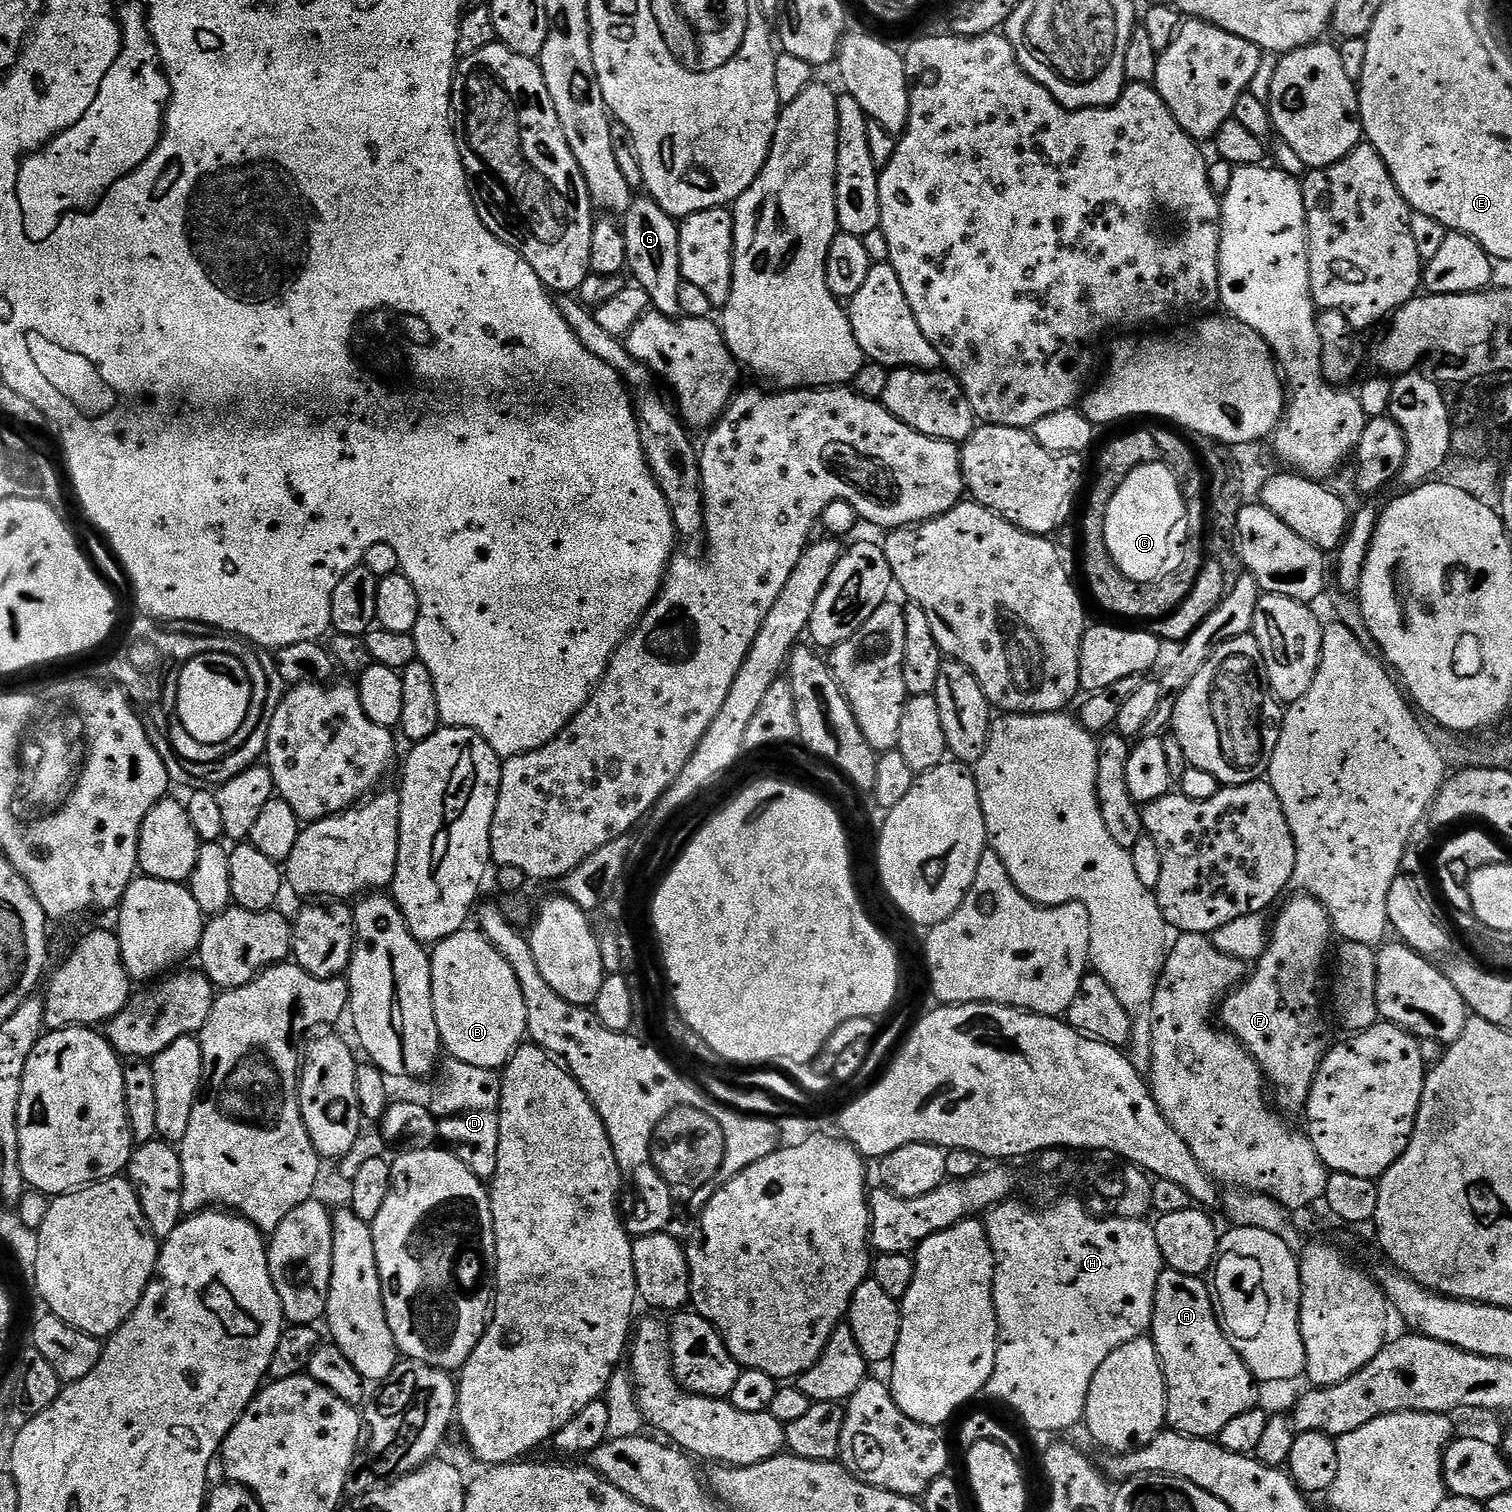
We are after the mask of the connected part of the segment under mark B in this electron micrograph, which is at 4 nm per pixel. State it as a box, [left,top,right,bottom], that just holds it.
[431,930,528,1069]

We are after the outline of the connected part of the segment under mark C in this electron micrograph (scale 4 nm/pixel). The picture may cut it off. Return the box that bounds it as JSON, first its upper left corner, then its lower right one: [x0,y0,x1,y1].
[1104,464,1185,584]

